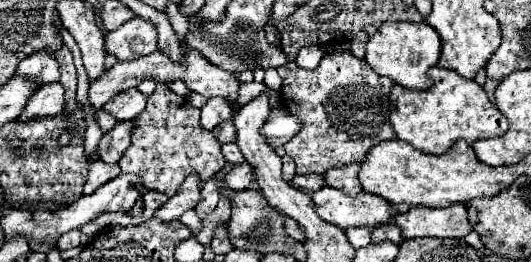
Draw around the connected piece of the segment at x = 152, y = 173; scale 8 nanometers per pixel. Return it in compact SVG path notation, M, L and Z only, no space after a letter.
M157 82L155 92L147 100L147 108L133 122L131 144L121 156L119 166L123 172L139 174L141 184L149 190L163 192L171 198L191 172L197 172L201 182L205 182L227 164L219 140L199 124L199 108L191 106L185 96L175 94L165 82Z

